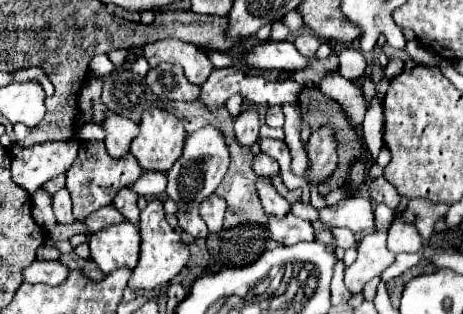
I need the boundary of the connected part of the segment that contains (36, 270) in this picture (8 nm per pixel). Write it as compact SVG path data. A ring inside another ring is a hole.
M36 260L24 270L24 282L32 284L50 284L50 286L60 286L68 278L68 266L62 262L46 262L46 260Z

